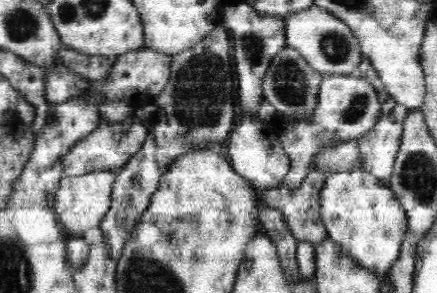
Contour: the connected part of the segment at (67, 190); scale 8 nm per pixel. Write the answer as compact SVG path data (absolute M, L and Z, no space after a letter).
M93 171L85 175L63 175L56 189L54 211L59 222L71 236L82 237L89 229L99 227L105 214L110 210L112 187L116 182L117 171Z

